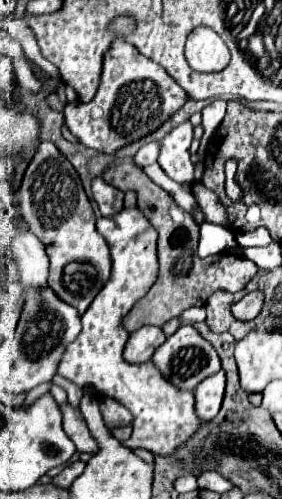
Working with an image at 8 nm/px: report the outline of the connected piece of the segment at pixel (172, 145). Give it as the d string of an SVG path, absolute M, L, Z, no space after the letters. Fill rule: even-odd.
M185 121L159 141L159 161L157 163L177 183L195 181L193 163L189 159L191 139L193 139L193 125Z

